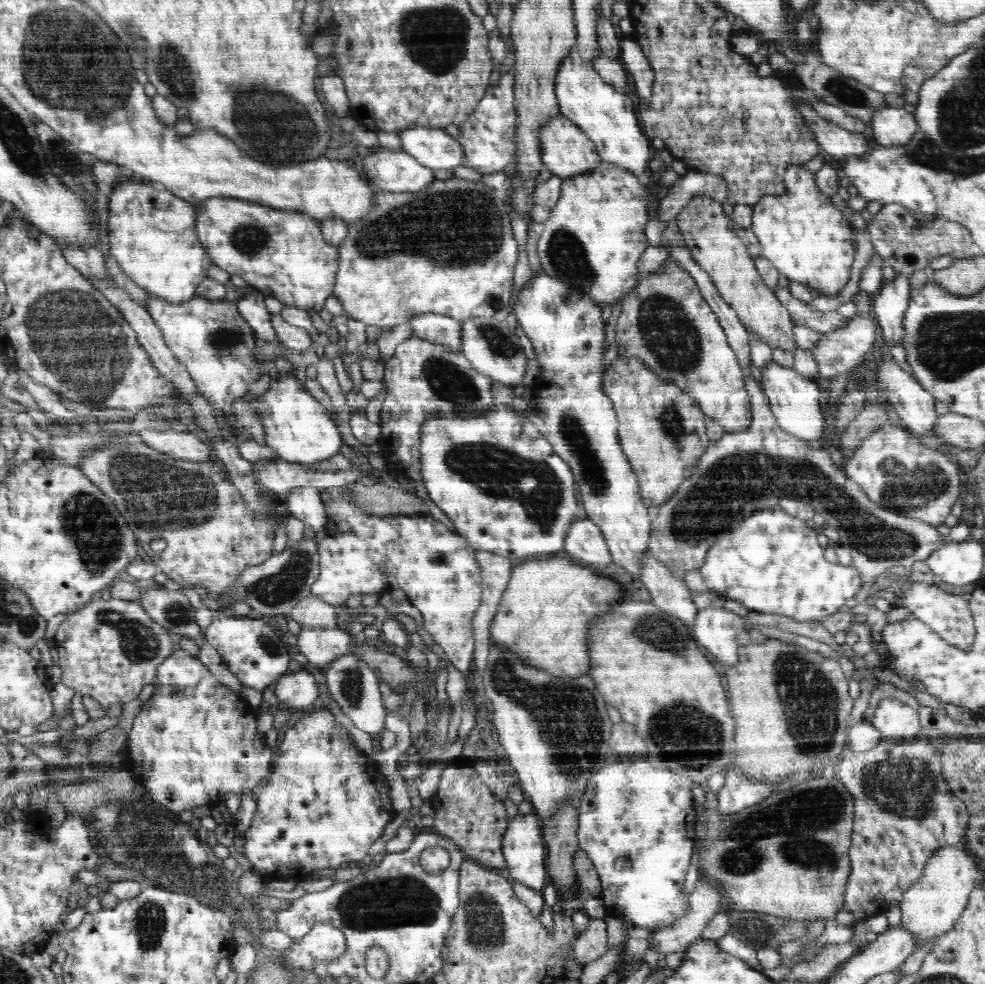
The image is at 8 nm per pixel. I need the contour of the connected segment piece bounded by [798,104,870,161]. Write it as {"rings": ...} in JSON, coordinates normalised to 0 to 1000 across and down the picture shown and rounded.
{"rings":[[[814,106],[810,115],[820,125],[820,131],[826,135],[826,141],[841,161],[856,164],[861,159],[873,161],[872,159],[883,150],[877,136],[869,137],[845,124],[840,124],[820,106]]]}

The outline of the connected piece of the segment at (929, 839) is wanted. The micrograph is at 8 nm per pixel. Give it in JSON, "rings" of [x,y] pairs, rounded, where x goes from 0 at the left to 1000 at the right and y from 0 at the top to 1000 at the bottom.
{"rings":[[[936,743],[934,746],[924,750],[924,752],[908,753],[893,750],[891,758],[885,760],[885,762],[877,762],[873,764],[863,762],[857,765],[856,771],[851,777],[851,789],[855,791],[855,795],[857,795],[856,798],[867,812],[864,859],[861,865],[865,884],[863,885],[857,905],[855,923],[848,929],[849,939],[853,939],[853,941],[864,941],[870,936],[876,937],[881,935],[881,933],[885,933],[885,931],[891,931],[891,929],[902,927],[905,918],[913,918],[916,915],[918,907],[925,901],[925,898],[928,898],[932,892],[934,892],[936,885],[940,882],[942,874],[948,870],[948,866],[959,860],[973,860],[978,855],[981,839],[983,839],[984,827],[981,823],[981,818],[977,813],[971,811],[971,809],[964,805],[964,798],[962,798],[962,794],[960,794],[960,790],[958,790],[958,786],[956,786],[956,769],[954,769],[954,765],[952,765],[950,759],[948,759],[945,752],[946,748],[947,747]]]}

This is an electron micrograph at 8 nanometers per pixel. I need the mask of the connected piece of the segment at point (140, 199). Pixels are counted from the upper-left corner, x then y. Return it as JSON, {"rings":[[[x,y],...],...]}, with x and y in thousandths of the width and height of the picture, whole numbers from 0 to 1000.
{"rings":[[[141,180],[120,182],[110,199],[111,256],[126,276],[150,299],[171,307],[183,309],[197,302],[200,291],[211,283],[211,272],[215,268],[199,237],[199,207]]]}

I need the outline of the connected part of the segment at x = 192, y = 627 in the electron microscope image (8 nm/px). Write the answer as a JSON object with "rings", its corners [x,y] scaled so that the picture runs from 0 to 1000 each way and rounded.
{"rings":[[[163,597],[149,599],[140,612],[152,628],[175,646],[195,648],[200,654],[205,654],[206,643],[198,630],[199,620],[186,598],[177,601]]]}

